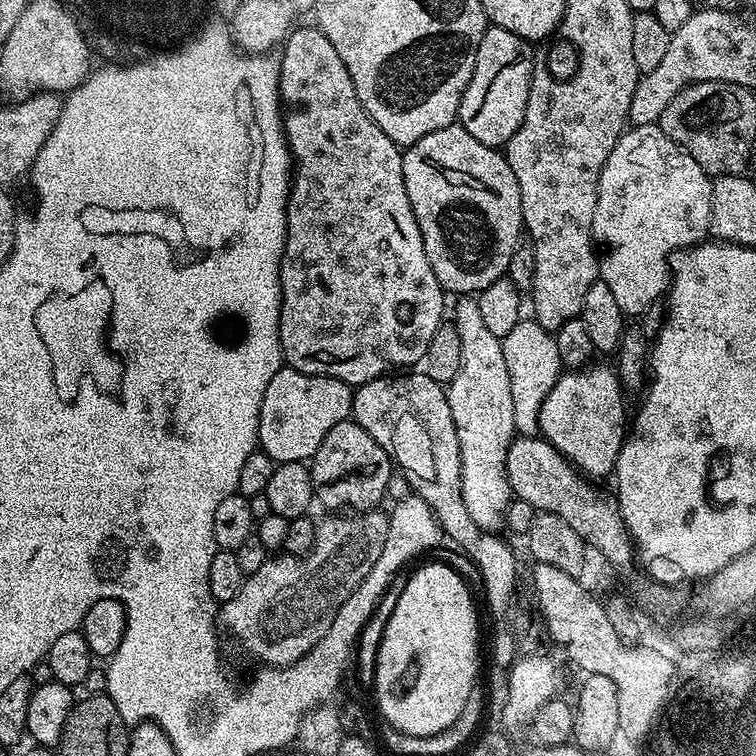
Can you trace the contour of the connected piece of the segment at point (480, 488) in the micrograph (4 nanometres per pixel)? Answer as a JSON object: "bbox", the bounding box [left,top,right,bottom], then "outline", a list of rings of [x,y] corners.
{"bbox":[447,298,517,530],"outline":[[[460,298],[456,304],[454,327],[458,342],[462,342],[462,362],[458,374],[451,384],[447,385],[450,415],[454,418],[454,430],[458,432],[458,446],[462,460],[460,490],[462,502],[466,504],[466,514],[474,520],[479,528],[500,530],[505,527],[504,514],[508,511],[509,502],[514,499],[510,478],[506,474],[506,454],[517,435],[514,426],[514,398],[510,394],[510,370],[506,370],[506,358],[502,358],[501,337],[490,334],[485,326],[482,314],[478,311],[475,298]]]}

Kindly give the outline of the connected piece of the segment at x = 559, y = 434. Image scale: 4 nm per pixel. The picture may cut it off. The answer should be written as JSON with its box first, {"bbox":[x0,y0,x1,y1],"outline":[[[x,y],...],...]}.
{"bbox":[539,363,626,477],"outline":[[[589,363],[587,366],[575,370],[565,371],[554,382],[550,394],[542,402],[540,411],[539,435],[549,440],[559,452],[585,477],[613,475],[618,450],[622,446],[626,435],[626,420],[624,424],[624,399],[626,393],[620,386],[620,378],[615,367],[604,364]]]}

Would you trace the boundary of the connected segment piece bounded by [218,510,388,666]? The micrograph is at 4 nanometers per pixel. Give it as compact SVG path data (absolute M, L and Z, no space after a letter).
M369 510L355 514L332 514L329 520L319 521L313 546L303 556L287 554L273 555L253 576L245 579L244 585L234 594L234 598L223 601L218 612L218 620L224 628L240 640L240 644L264 666L283 666L293 664L304 657L315 644L324 637L326 630L336 617L336 611L354 594L354 590L368 577L370 570L386 546L388 516L380 510Z

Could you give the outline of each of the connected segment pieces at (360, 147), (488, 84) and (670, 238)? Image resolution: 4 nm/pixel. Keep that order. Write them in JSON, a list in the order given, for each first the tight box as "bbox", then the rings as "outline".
[{"bbox":[278,26,446,386],"outline":[[[319,26],[312,28],[293,27],[287,40],[282,45],[284,53],[278,56],[280,62],[280,98],[286,111],[284,118],[284,137],[288,140],[288,151],[292,153],[294,171],[290,176],[288,189],[288,229],[284,239],[284,249],[280,259],[280,353],[284,356],[284,364],[311,376],[329,376],[342,382],[359,386],[391,373],[393,370],[404,370],[416,366],[423,361],[426,350],[430,346],[430,338],[445,323],[444,299],[446,293],[438,278],[434,278],[434,270],[430,266],[430,258],[426,258],[426,250],[422,246],[422,232],[418,230],[418,222],[414,218],[414,210],[410,210],[410,198],[406,198],[406,182],[402,178],[401,145],[394,143],[386,134],[382,134],[382,126],[374,122],[366,114],[362,102],[358,102],[354,82],[350,78],[350,70],[346,70],[346,62],[338,58],[338,50],[330,43],[330,38],[322,34]]]},{"bbox":[458,27,534,149],"outline":[[[485,27],[474,62],[474,74],[462,94],[458,123],[469,134],[491,148],[503,149],[514,138],[526,114],[526,102],[532,85],[534,48],[505,28]]]},{"bbox":[592,123,713,317],"outline":[[[659,123],[629,127],[624,135],[618,138],[614,150],[610,150],[610,158],[606,158],[606,166],[602,166],[600,181],[596,184],[598,202],[594,210],[592,238],[598,245],[600,251],[598,256],[599,279],[604,280],[606,286],[610,286],[610,294],[614,294],[614,302],[618,302],[618,306],[623,310],[625,317],[643,317],[644,313],[657,303],[656,299],[658,299],[659,296],[661,299],[661,297],[667,293],[670,287],[670,261],[673,252],[679,252],[682,248],[691,248],[692,245],[701,243],[701,241],[709,235],[708,227],[712,221],[712,181],[713,177],[709,176],[706,170],[702,170],[702,166],[698,166],[698,162],[694,162],[694,158],[690,158],[688,152],[679,148],[678,145],[660,129]]]}]

